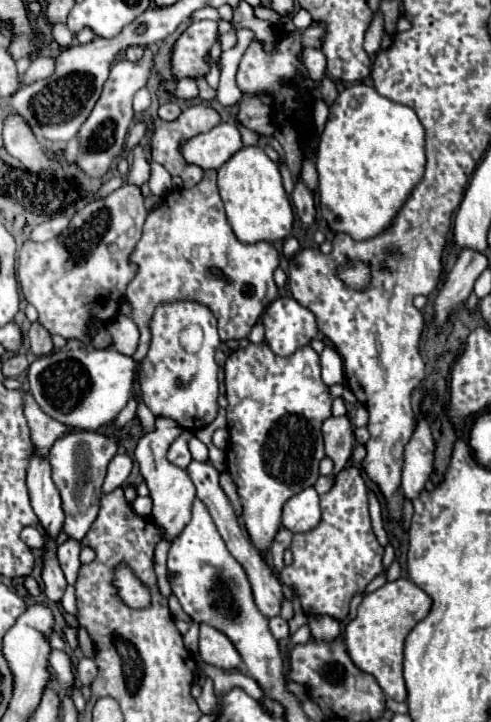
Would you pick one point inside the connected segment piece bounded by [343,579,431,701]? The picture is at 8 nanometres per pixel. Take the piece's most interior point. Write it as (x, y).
(374, 639)

